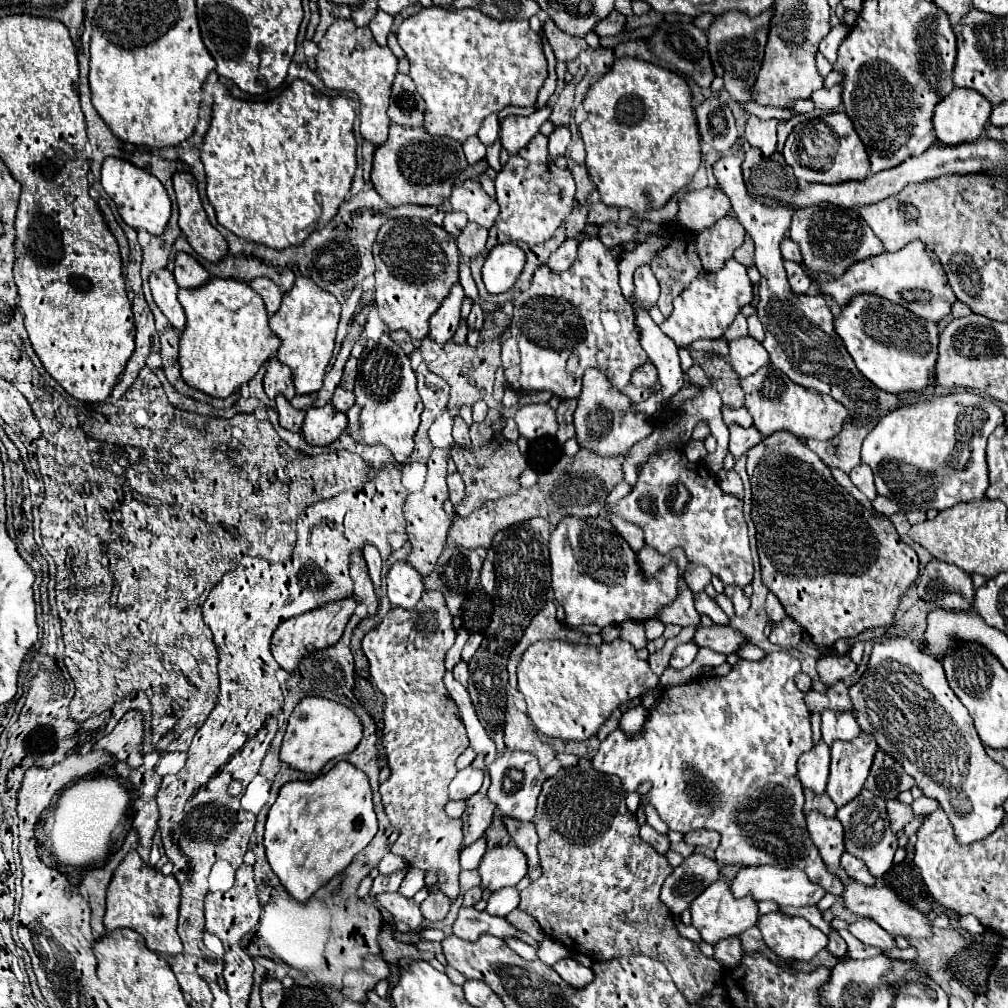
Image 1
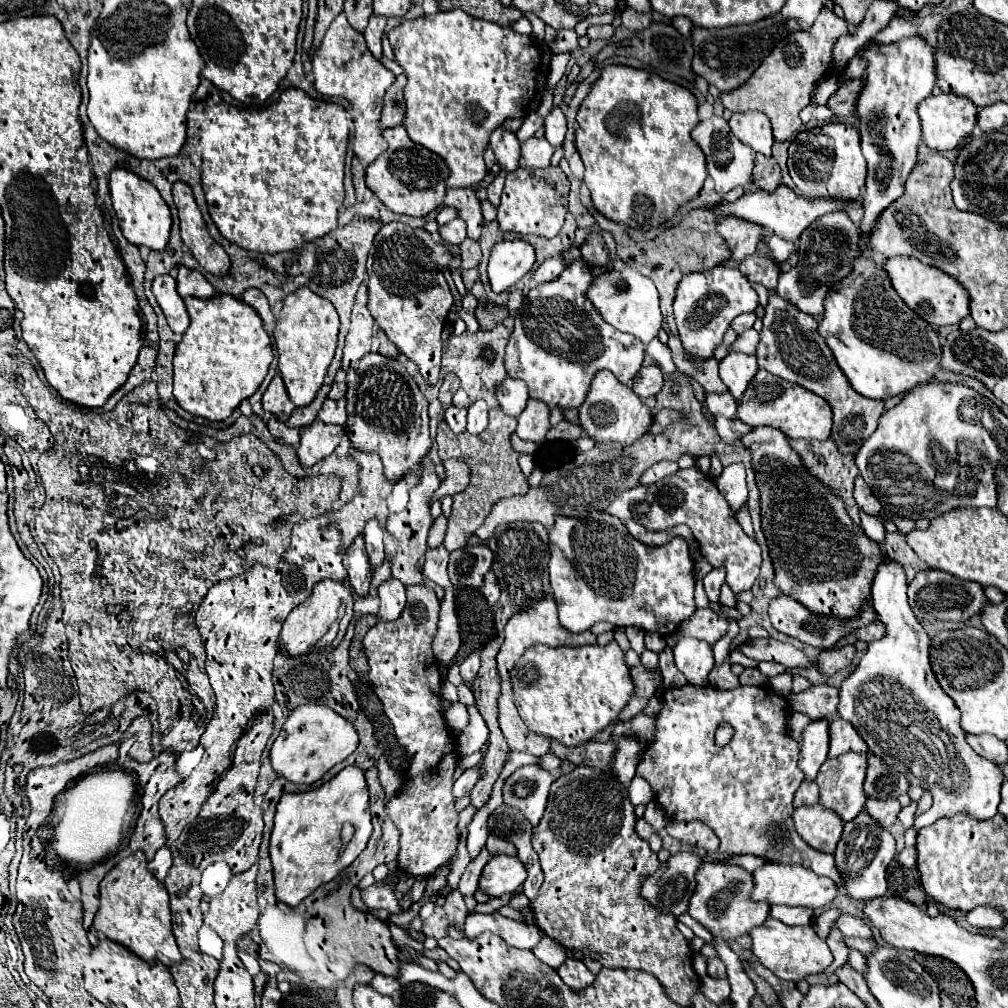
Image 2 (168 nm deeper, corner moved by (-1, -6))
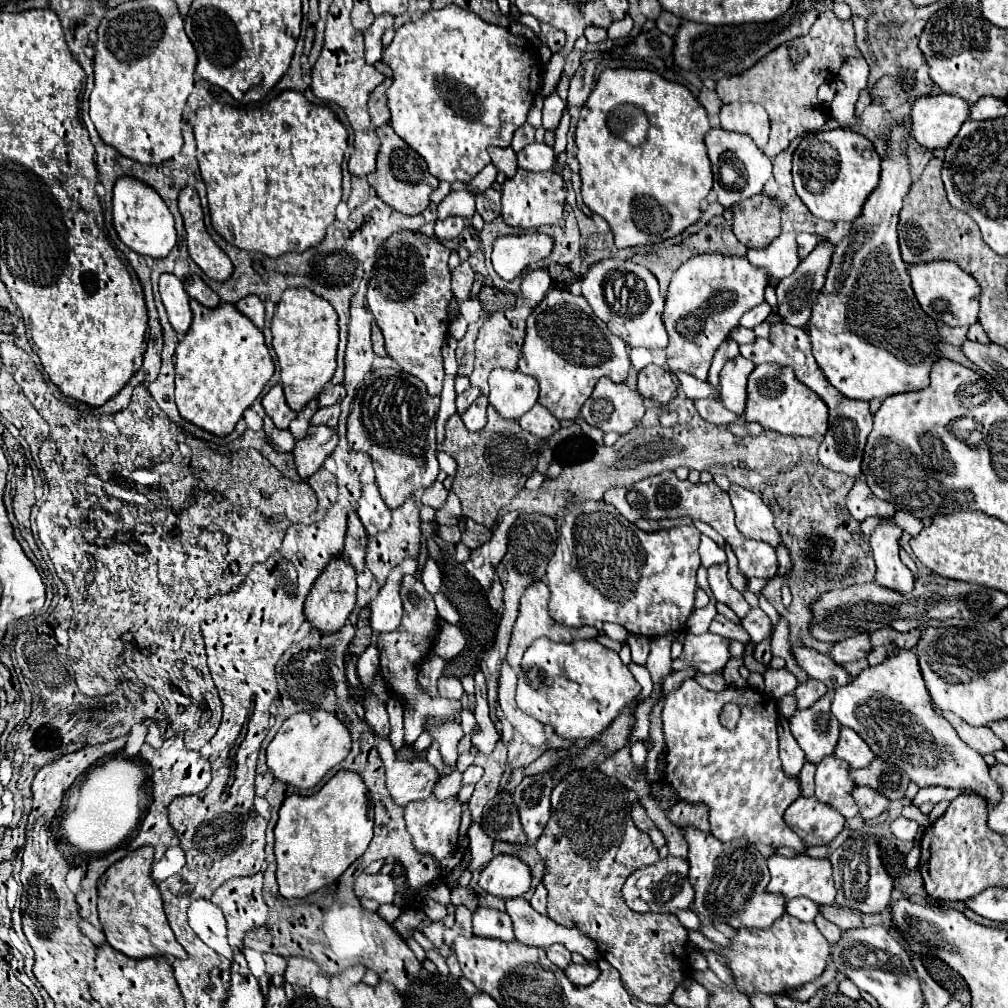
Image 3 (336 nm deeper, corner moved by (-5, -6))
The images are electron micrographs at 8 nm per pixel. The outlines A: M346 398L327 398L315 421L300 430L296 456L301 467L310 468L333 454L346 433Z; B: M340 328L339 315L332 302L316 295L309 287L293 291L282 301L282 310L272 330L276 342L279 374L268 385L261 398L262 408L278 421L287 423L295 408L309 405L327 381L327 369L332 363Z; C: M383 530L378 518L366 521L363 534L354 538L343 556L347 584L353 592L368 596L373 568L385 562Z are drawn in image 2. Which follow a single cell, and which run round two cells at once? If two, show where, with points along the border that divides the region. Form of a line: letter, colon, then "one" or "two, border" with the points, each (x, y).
A: two, border (317, 418), (323, 422), (339, 425), (345, 429)
B: two, border (279, 373), (289, 400), (295, 407)
C: two, border (363, 534), (364, 548), (372, 568)

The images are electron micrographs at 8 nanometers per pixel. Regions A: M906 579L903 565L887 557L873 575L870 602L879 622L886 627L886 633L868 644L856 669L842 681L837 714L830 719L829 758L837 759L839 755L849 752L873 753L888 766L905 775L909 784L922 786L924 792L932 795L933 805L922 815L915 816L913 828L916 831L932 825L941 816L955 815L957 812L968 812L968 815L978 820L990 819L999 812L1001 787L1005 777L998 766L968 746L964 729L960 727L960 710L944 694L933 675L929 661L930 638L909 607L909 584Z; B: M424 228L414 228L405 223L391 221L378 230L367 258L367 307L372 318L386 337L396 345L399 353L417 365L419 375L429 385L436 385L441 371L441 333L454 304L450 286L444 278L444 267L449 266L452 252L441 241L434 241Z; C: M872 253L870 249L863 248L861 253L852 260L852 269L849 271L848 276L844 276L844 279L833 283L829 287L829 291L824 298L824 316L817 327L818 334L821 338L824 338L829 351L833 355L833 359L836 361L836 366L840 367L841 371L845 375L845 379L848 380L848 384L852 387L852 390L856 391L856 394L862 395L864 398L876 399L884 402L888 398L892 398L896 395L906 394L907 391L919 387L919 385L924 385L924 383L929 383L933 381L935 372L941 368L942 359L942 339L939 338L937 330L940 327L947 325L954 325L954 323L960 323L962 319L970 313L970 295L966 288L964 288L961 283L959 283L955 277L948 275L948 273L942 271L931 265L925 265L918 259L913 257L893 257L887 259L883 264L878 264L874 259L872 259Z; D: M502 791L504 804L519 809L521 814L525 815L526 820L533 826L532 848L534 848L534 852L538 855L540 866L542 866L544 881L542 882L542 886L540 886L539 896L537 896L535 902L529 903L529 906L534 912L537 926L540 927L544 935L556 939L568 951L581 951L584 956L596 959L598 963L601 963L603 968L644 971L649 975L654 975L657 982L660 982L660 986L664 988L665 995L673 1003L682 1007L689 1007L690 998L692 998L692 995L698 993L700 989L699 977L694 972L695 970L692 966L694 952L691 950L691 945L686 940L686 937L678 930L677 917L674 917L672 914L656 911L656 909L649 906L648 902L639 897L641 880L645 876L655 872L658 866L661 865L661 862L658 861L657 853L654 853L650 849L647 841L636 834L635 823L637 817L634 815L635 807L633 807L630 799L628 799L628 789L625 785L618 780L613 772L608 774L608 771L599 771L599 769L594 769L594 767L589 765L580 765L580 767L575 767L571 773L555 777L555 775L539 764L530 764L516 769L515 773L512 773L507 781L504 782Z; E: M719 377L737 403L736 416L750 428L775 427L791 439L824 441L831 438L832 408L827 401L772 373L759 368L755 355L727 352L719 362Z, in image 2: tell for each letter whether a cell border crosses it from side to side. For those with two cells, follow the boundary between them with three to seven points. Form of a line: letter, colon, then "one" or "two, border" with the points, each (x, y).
A: two, border (836, 715), (853, 726), (869, 751)
B: one
C: two, border (883, 264), (883, 268), (887, 272), (891, 284), (899, 297), (925, 320), (938, 328)
D: two, border (556, 777), (549, 787), (544, 812), (538, 824), (533, 827)
E: two, border (759, 368), (747, 383), (739, 399), (739, 404)

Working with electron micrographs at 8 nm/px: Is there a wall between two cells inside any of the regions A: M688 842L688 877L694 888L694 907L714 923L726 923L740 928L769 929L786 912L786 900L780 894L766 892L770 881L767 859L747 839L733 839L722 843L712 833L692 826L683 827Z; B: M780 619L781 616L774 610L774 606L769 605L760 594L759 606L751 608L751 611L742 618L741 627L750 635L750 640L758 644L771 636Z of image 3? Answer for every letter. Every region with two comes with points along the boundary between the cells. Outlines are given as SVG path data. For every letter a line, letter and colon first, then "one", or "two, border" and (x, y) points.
A: one
B: two, border (759, 605), (759, 608), (769, 618), (771, 632)

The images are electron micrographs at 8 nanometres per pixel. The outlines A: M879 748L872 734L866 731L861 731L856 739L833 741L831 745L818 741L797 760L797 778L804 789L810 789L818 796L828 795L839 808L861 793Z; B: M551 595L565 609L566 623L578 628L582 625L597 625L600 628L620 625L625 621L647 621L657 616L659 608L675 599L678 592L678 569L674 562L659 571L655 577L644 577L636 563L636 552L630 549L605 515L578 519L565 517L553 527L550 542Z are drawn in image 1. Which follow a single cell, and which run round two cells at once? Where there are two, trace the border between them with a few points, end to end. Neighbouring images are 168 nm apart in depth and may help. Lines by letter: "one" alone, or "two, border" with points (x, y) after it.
A: two, border (830, 745), (829, 769), (826, 793)
B: one

